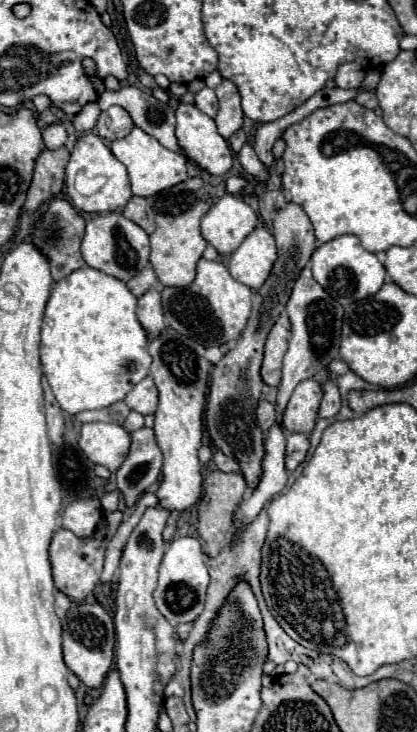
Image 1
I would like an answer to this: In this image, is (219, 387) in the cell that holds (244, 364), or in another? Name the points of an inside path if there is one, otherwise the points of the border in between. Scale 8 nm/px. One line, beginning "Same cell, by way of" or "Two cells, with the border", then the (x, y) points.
Same cell, by way of (235, 392)

